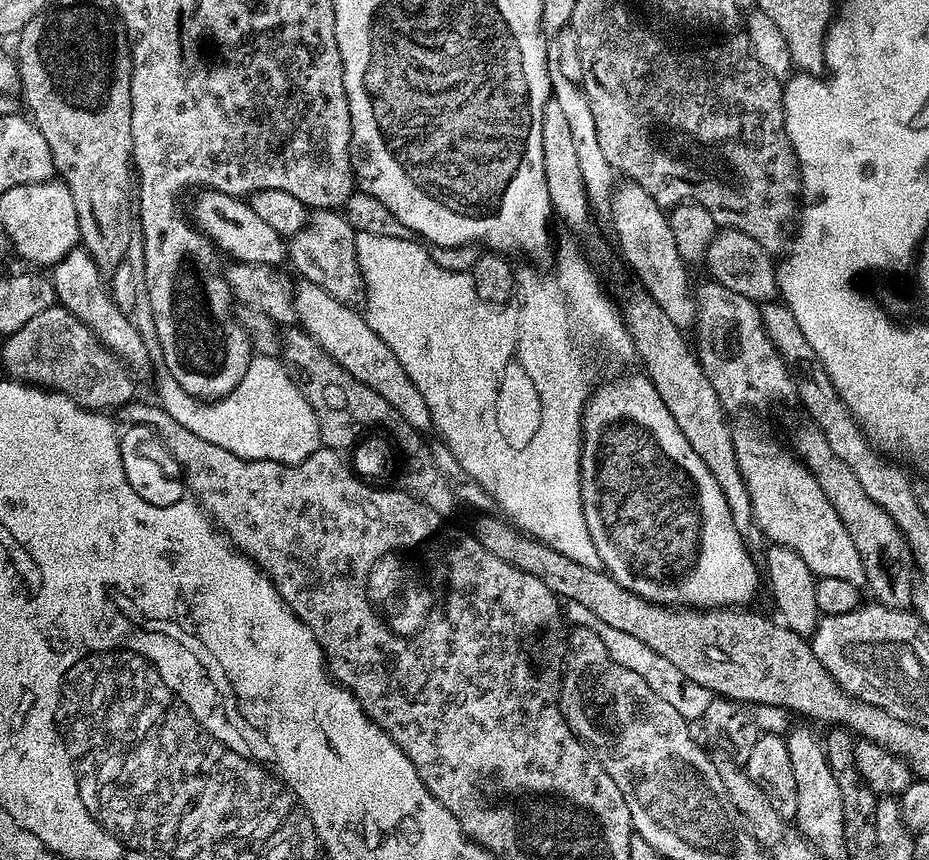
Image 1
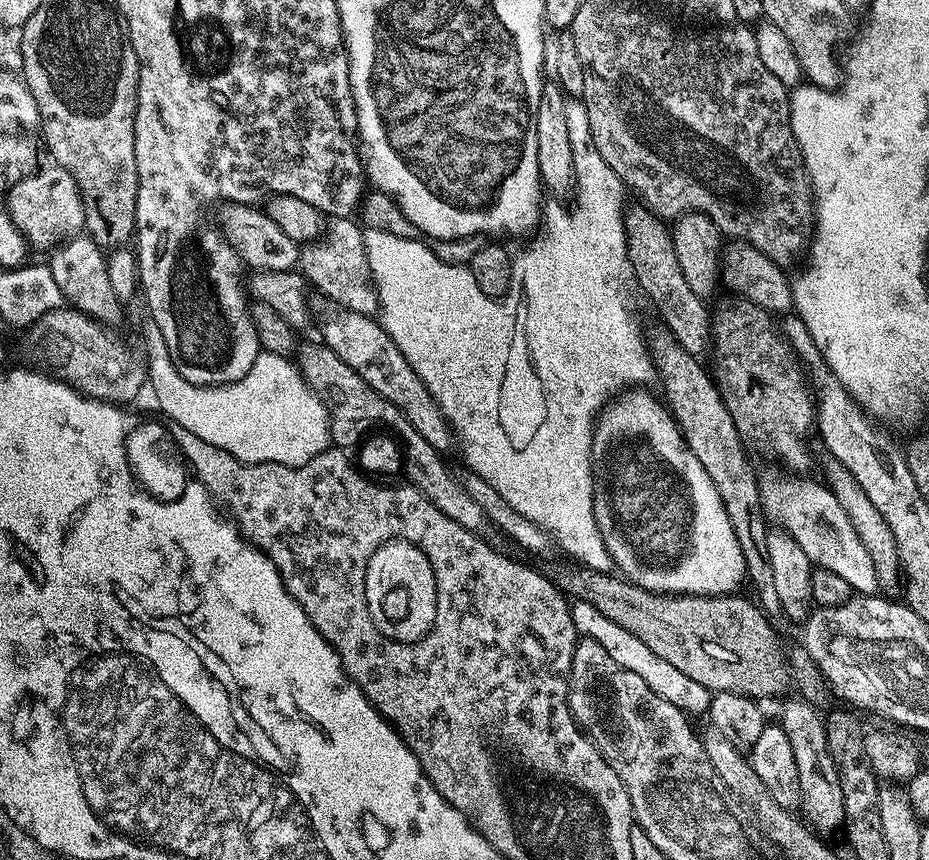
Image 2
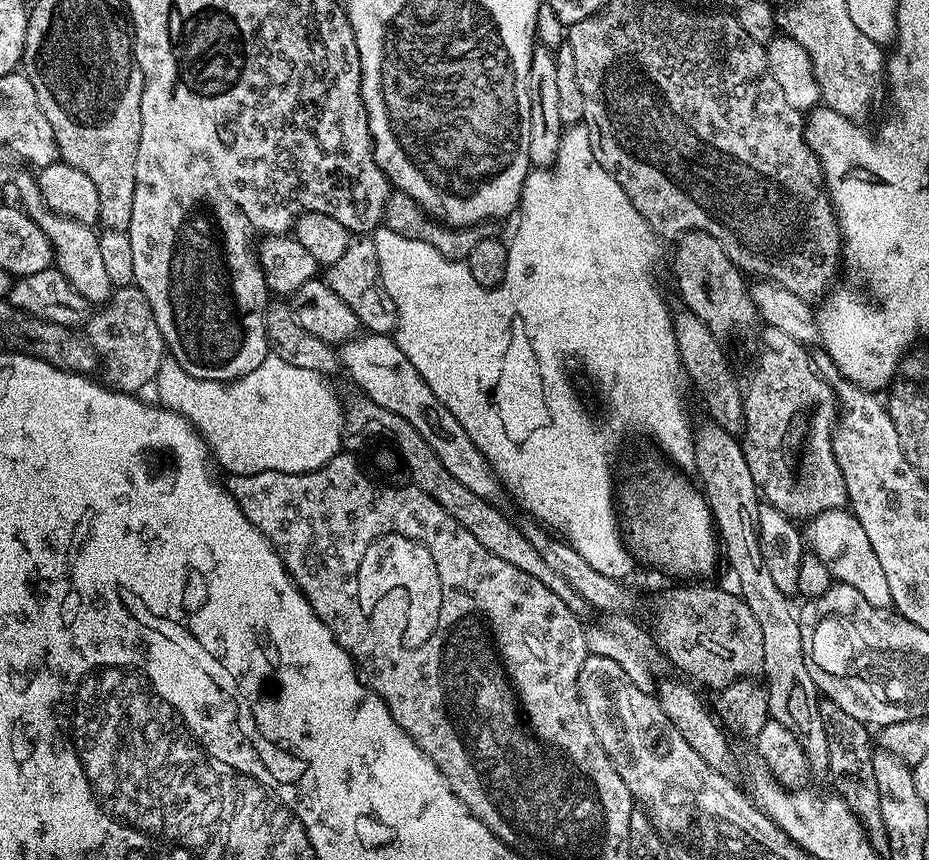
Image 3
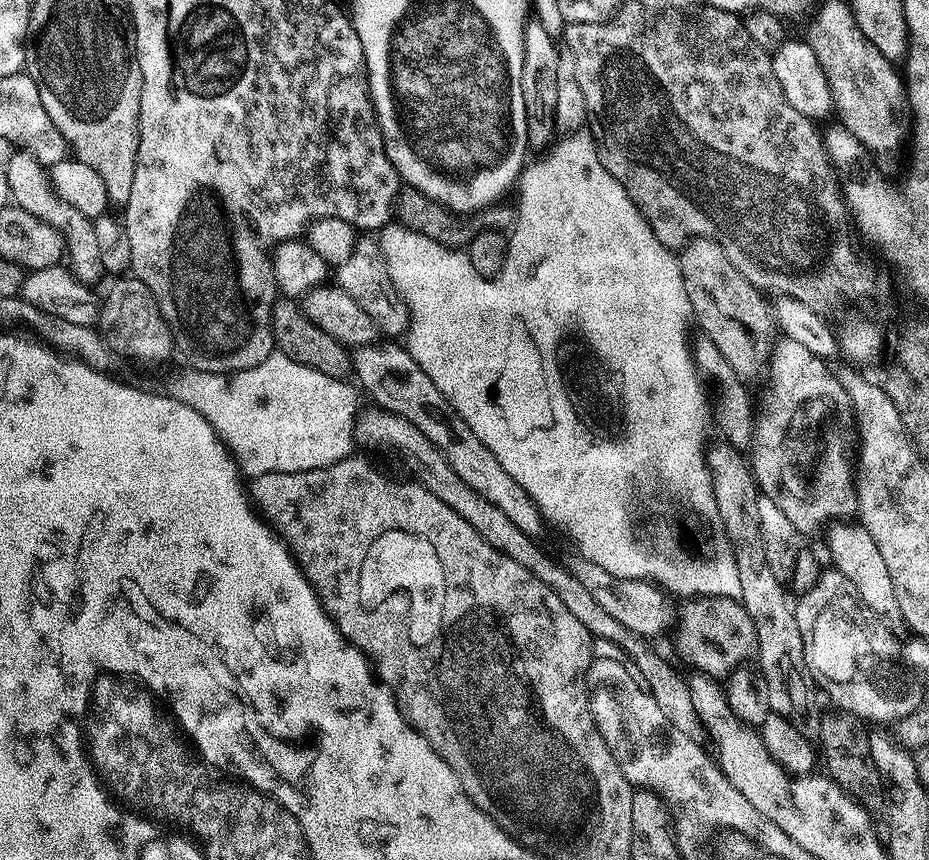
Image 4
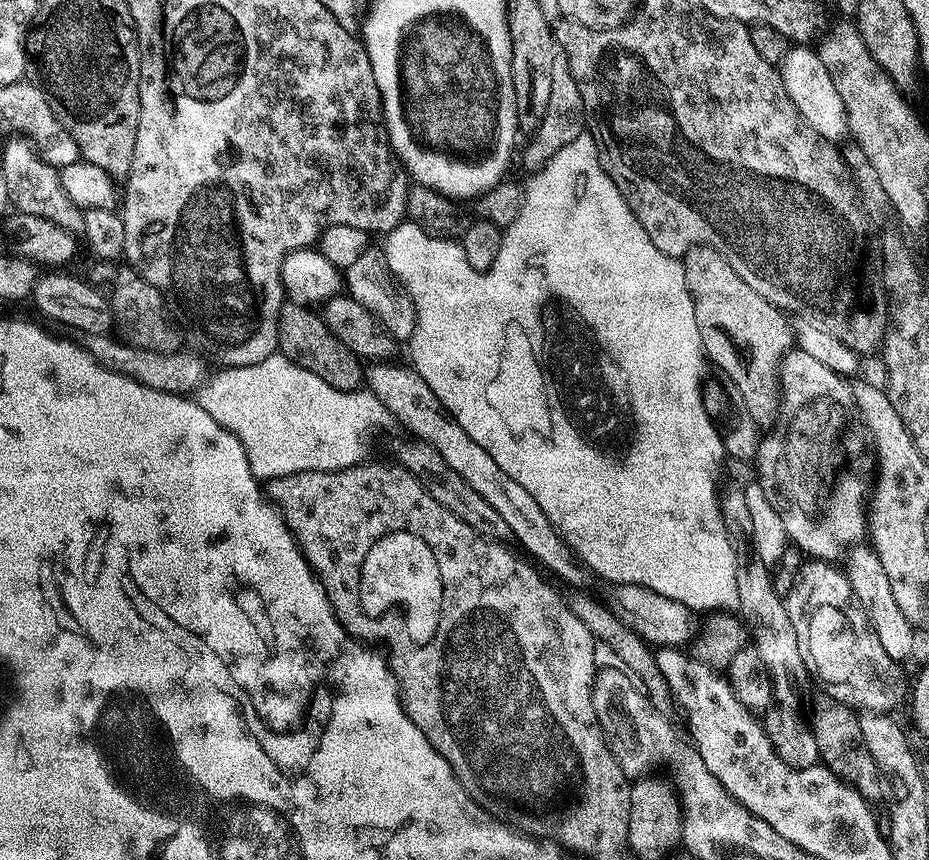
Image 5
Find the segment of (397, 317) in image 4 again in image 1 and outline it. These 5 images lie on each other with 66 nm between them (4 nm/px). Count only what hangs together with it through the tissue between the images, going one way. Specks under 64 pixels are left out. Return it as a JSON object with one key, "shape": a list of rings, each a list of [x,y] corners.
{"shape":[[[316,210],[311,213],[308,225],[287,241],[288,260],[301,273],[303,279],[314,282],[338,298],[338,302],[352,304],[355,296],[362,292],[360,267],[356,257],[356,229],[348,217],[336,210]]]}

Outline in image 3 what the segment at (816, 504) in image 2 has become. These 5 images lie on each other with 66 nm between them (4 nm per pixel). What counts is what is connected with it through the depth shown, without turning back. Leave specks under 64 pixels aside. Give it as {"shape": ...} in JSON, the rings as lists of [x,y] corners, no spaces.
{"shape":[[[835,508],[813,516],[803,525],[802,535],[811,555],[817,556],[839,583],[854,586],[854,590],[858,590],[858,594],[862,594],[870,606],[892,608],[886,573],[878,562],[865,530],[851,511]]]}

